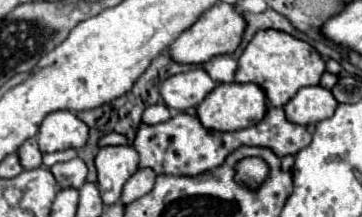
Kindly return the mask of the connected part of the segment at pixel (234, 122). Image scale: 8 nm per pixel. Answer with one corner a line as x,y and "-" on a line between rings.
218,84
198,106
198,118
204,128
214,132
230,132
230,130
242,130
246,126
258,124
268,110
266,94
260,86
254,84

